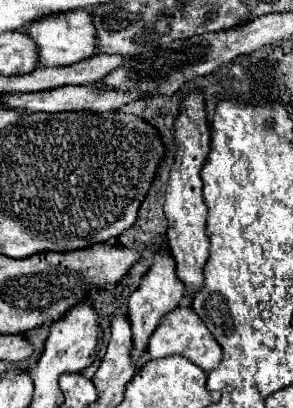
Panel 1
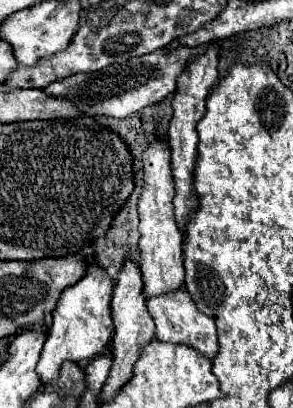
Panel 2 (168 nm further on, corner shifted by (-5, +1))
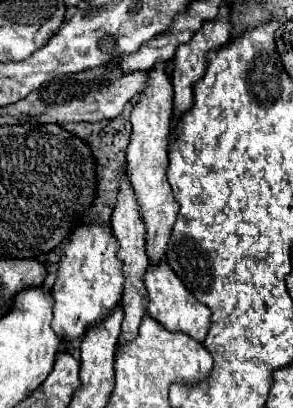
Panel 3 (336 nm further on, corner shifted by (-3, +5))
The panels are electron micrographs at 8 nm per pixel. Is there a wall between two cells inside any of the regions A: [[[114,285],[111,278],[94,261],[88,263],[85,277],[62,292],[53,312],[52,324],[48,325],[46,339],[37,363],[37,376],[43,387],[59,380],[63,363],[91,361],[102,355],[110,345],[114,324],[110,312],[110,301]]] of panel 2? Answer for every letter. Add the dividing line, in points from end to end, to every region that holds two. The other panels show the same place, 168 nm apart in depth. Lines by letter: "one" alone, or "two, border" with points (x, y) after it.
A: one

